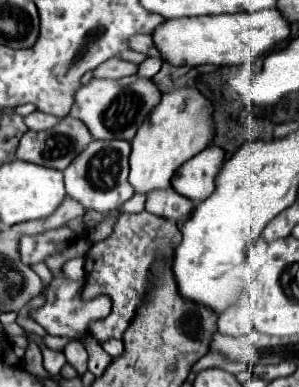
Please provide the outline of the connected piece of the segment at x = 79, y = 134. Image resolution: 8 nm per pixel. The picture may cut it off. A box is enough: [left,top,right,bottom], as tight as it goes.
[16,116,92,170]

